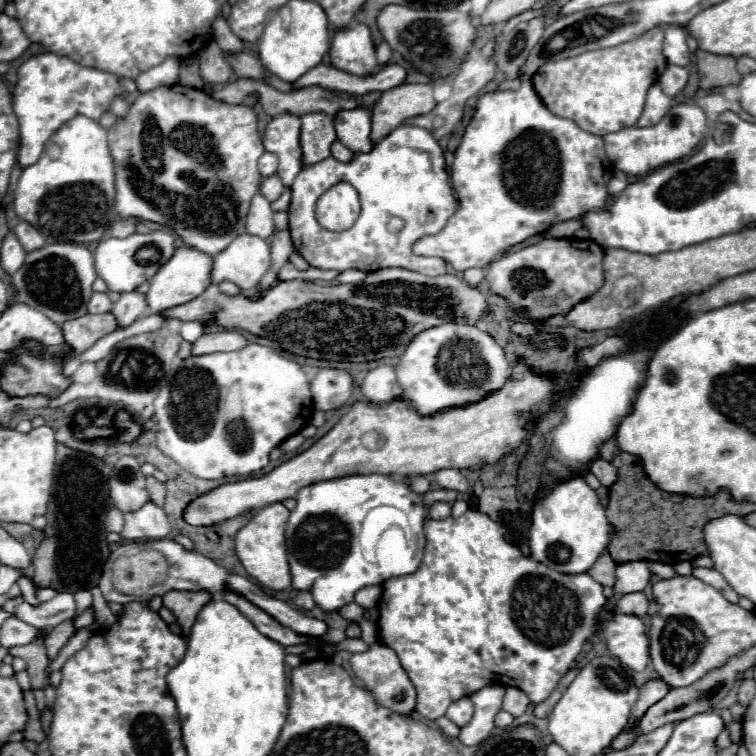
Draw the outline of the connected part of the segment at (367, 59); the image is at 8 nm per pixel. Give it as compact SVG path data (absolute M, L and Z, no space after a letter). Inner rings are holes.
M366 24L334 32L330 46L332 66L354 76L370 76L376 70L374 42Z

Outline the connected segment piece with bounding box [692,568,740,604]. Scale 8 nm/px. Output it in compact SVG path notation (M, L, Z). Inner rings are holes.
M692 568L692 576L698 578L698 580L702 580L702 582L706 582L706 584L710 584L710 586L714 586L718 592L724 594L726 600L730 600L734 604L738 602L740 596L730 588L730 584L714 568Z

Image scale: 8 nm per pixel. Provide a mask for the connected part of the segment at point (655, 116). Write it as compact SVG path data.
M654 84L650 90L648 90L648 96L646 96L646 106L644 106L644 112L638 120L638 126L650 126L650 124L656 124L664 112L670 108L670 98L664 96L664 92L660 90L658 84Z

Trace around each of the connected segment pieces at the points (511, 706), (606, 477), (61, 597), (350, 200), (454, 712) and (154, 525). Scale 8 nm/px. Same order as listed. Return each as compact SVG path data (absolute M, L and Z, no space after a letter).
M514 688L514 690L508 690L506 692L506 698L504 698L504 710L510 712L512 716L522 716L524 710L528 708L530 700L524 692L520 692L520 688Z
M596 458L592 464L590 464L590 472L596 474L596 478L602 482L602 486L610 488L614 482L616 482L616 466L612 462L606 462L604 458Z
M60 592L52 600L40 602L38 606L32 606L28 602L20 602L14 616L30 626L40 628L40 630L52 630L60 622L74 618L74 612L76 612L74 596L68 592Z
M336 184L326 190L316 204L316 218L322 228L328 230L346 230L356 222L360 214L358 192L350 184Z
M460 698L460 700L456 700L456 702L452 702L448 706L446 718L450 718L456 726L462 728L464 724L468 724L468 720L472 718L472 714L474 714L474 706L472 706L470 698Z
M144 504L140 510L124 514L122 540L158 540L166 538L170 532L168 516L162 508L154 504Z

